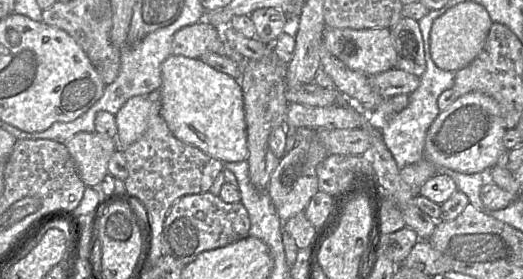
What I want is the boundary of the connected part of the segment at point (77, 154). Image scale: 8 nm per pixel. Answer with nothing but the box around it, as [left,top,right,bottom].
[66,132,119,186]

